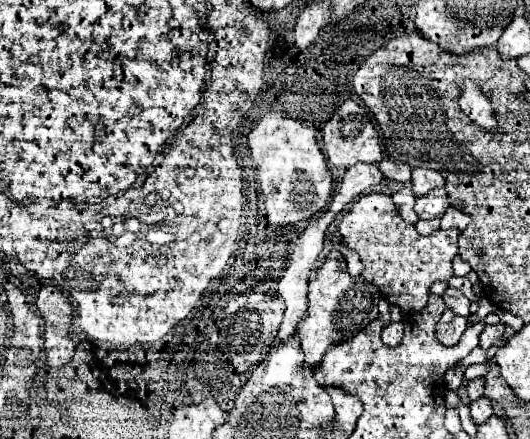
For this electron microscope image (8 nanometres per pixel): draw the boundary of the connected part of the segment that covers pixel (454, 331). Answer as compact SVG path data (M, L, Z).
M447 308L437 322L435 334L443 346L455 346L465 330L467 330L467 318L455 316L455 312Z

